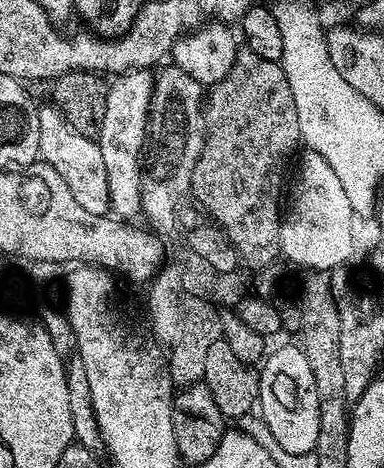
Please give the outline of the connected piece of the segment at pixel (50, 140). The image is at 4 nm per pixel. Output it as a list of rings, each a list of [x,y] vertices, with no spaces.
[[[53,105],[38,107],[36,111],[40,119],[39,156],[41,162],[52,165],[68,189],[72,189],[72,197],[76,197],[79,205],[84,205],[88,213],[106,215],[110,206],[108,172],[104,169],[104,153],[100,153],[97,139],[84,137],[84,133],[72,129],[72,125]]]

